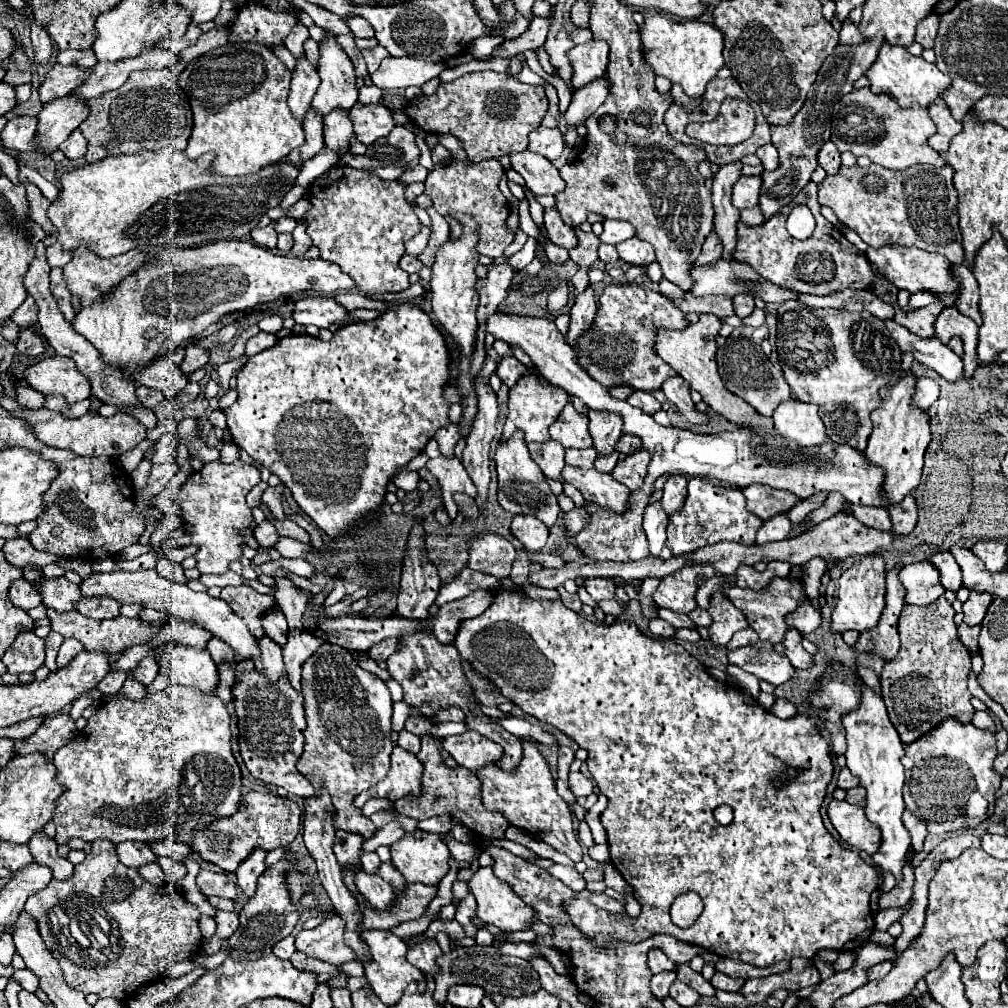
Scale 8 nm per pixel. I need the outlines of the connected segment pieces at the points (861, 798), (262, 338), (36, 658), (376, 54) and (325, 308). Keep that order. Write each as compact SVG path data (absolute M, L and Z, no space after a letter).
M856 786L856 788L850 788L848 790L848 796L846 800L850 804L856 804L856 806L864 806L866 804L866 790L862 786Z
M260 332L260 334L256 334L254 338L250 338L248 340L248 344L246 344L246 356L254 356L254 354L258 354L258 352L262 352L264 348L270 348L270 346L274 346L276 344L276 336L274 334L264 334L264 332Z
M22 632L14 640L14 644L6 650L2 662L8 672L36 672L44 664L44 640L32 632Z
M382 46L362 50L362 58L364 58L364 62L366 62L366 66L368 66L368 72L370 72L370 74L374 74L374 72L378 70L380 62L382 62L386 56L390 56L390 54L388 54Z
M304 298L294 304L292 318L296 324L308 326L314 324L318 328L328 328L332 322L342 322L348 312L334 298Z

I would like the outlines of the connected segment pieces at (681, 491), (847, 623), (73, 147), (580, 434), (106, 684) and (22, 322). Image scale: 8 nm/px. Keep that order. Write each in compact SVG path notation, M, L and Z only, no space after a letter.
M670 476L668 482L664 484L664 496L662 496L662 506L668 514L674 514L686 498L686 476Z
M880 554L862 556L848 570L844 570L842 576L838 578L838 604L832 612L830 632L834 634L844 634L846 630L864 632L876 626L884 610L884 592L886 592L884 580L886 580L886 570L884 570L884 560Z
M74 130L74 132L68 136L68 140L60 146L60 150L66 154L68 160L82 160L84 154L86 154L86 146L88 146L88 142L86 142L86 138L82 136L82 132L80 132L80 130Z
M566 404L560 416L550 426L550 436L560 442L564 448L590 448L592 436L588 432L588 418L574 410L572 404Z
M112 670L112 672L108 672L108 674L102 678L102 682L98 684L98 690L100 690L102 694L106 694L106 696L116 694L116 692L120 692L126 676L128 676L128 672L124 672L124 670Z
M28 296L28 298L22 302L22 306L10 316L10 320L16 322L20 328L32 326L32 324L36 322L36 318L38 318L38 306L36 306L36 302L34 302L32 296Z

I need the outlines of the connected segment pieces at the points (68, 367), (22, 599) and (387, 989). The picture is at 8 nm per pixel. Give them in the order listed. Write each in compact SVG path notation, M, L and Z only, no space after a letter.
M54 356L32 364L26 370L26 382L42 394L62 394L66 402L86 400L92 396L90 382L76 370L70 358Z
M24 578L16 580L12 586L10 586L10 600L16 608L22 608L22 610L30 610L34 606L40 606L42 604L42 598L40 594L32 588L32 584Z
M364 930L360 934L360 938L368 944L370 948L370 962L364 962L364 968L366 968L366 978L370 982L370 988L378 994L378 998L386 1004L386 1006L394 1006L404 988L410 984L410 982L424 982L424 974L420 974L420 970L416 970L416 966L412 966L408 960L406 960L406 942L402 938L398 938L396 934L392 934L390 930Z

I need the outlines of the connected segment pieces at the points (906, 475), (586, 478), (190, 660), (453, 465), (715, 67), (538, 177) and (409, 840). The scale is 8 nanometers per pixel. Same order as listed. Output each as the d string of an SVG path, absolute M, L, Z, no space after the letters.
M914 372L902 374L900 382L892 384L892 386L884 386L880 390L882 404L876 410L872 410L872 414L870 414L874 430L868 438L868 448L864 450L864 456L872 464L886 468L886 484L884 484L886 508L892 502L900 502L912 490L916 490L916 486L920 484L920 476L922 476L924 452L932 440L928 412L910 404L912 396L914 396L914 388L916 388Z
M564 466L562 478L564 482L574 484L588 502L596 502L598 506L604 506L614 512L624 512L628 508L630 490L624 484L616 482L610 474L602 474L594 468L582 470Z
M170 644L160 654L158 668L168 680L202 692L212 692L218 684L218 668L208 650Z
M434 458L426 462L426 468L438 478L440 486L442 486L442 496L444 496L444 504L446 508L450 508L452 512L452 494L454 492L464 492L468 496L476 496L476 486L470 482L470 476L466 472L466 468L462 466L462 462L458 458Z
M650 16L640 28L640 38L646 50L646 62L652 66L654 74L666 76L672 82L682 84L686 96L700 98L706 84L724 66L724 34L708 22L702 20L668 20L666 16Z
M528 150L520 154L510 154L512 168L526 180L526 186L534 194L558 194L564 190L564 180L560 178L556 166L540 154Z
M416 830L390 846L392 864L402 872L408 884L438 884L448 872L448 846L440 834Z

